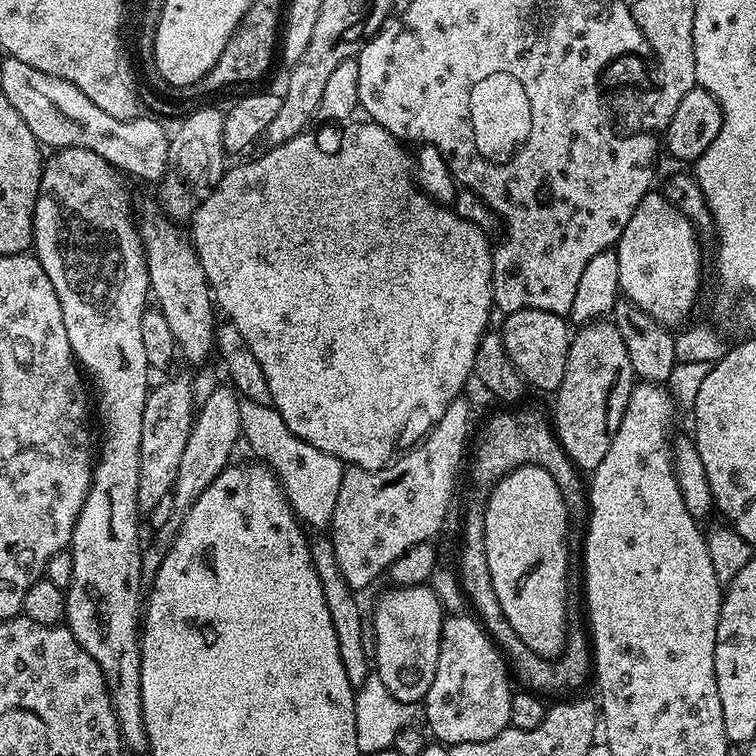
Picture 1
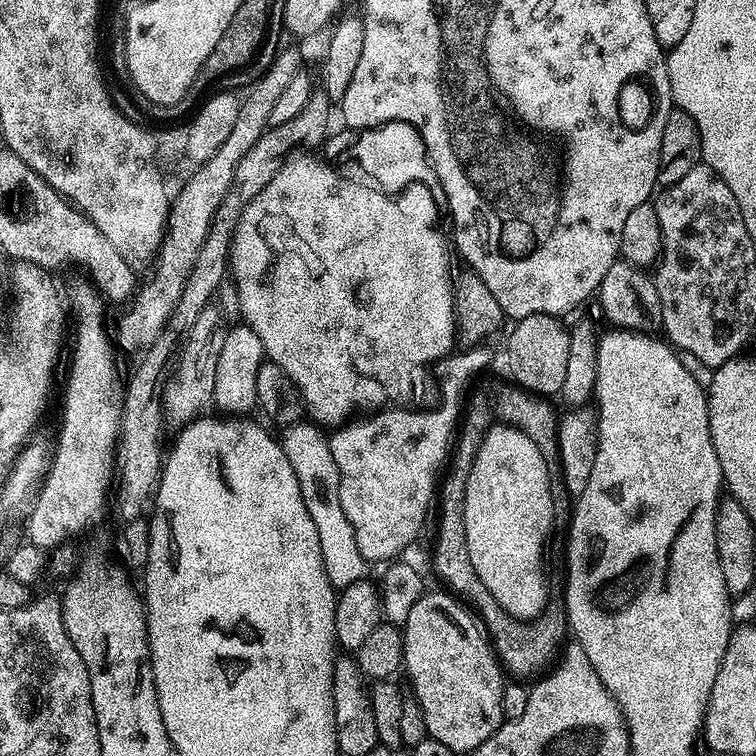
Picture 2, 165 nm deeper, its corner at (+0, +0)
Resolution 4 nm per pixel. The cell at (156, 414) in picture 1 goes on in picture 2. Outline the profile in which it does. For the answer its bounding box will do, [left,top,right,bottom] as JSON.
[162,306,225,430]

